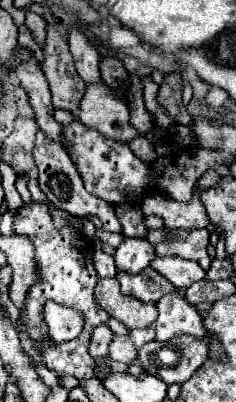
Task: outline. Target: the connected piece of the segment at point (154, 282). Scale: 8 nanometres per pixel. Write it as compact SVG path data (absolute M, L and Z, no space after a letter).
M147 267L145 271L131 275L125 271L117 271L117 281L121 283L121 293L137 297L145 303L155 303L157 299L161 299L161 295L173 291L175 287L157 271L153 271L151 267Z

